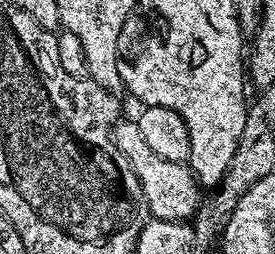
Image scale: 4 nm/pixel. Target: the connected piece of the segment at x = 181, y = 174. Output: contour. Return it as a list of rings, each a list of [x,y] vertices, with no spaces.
[[[122,119],[113,128],[113,141],[120,151],[126,155],[140,185],[143,187],[147,212],[159,221],[189,220],[199,206],[199,182],[192,173],[191,166],[183,162],[162,159],[155,154],[143,138],[139,124]]]

